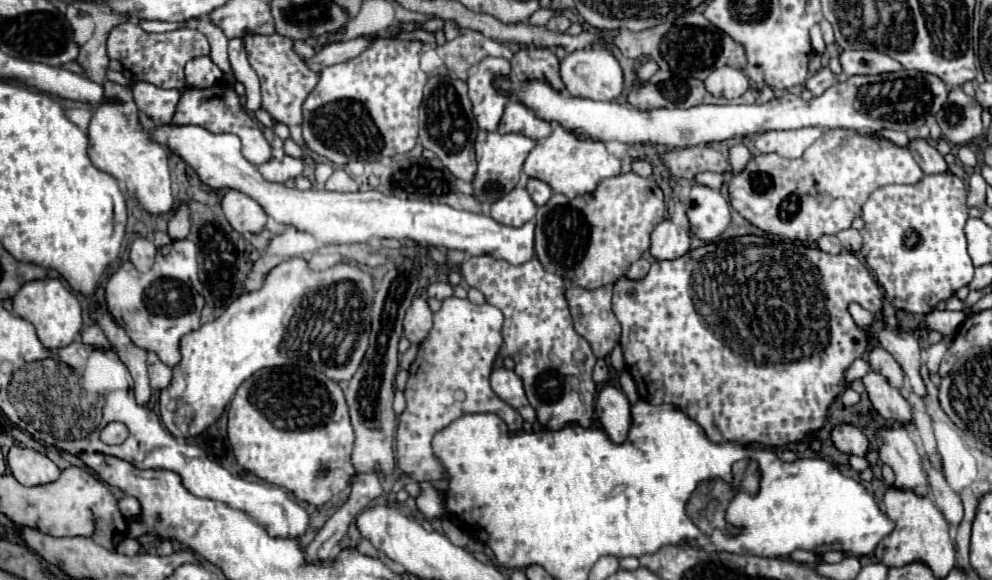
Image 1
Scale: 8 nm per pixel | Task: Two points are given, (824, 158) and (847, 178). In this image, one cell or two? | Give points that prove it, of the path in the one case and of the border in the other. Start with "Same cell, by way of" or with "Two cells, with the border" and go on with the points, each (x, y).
Same cell, by way of (831, 173)

